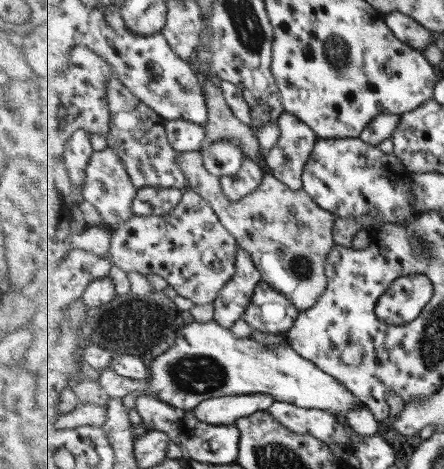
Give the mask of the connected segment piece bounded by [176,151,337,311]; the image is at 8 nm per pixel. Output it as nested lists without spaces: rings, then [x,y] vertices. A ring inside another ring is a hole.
[[[182,152],[176,159],[179,160],[180,169],[188,177],[190,190],[200,193],[212,205],[225,228],[228,228],[233,236],[236,236],[239,244],[247,252],[250,252],[261,271],[262,280],[288,296],[301,311],[313,308],[323,292],[327,290],[326,260],[331,249],[336,246],[334,240],[336,216],[321,208],[313,200],[313,197],[305,192],[305,189],[293,190],[285,185],[283,181],[278,180],[271,172],[265,172],[263,184],[255,192],[248,194],[239,201],[231,200],[224,193],[221,177],[211,174],[204,168],[204,156],[200,152]]]

